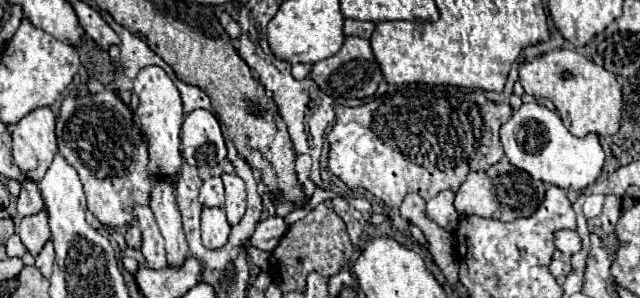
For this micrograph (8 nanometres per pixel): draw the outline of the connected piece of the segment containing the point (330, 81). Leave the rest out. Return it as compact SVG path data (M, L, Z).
M346 36L338 54L312 64L310 78L332 98L368 98L376 92L382 80L382 72L372 54L370 42L358 36Z

